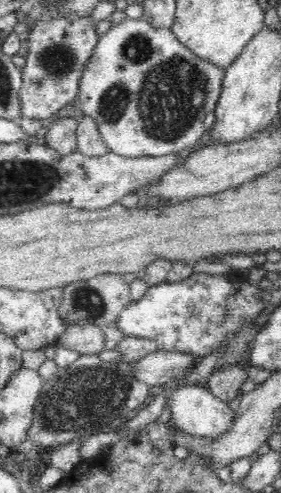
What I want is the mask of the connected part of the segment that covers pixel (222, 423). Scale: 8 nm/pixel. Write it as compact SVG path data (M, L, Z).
M182 385L174 391L170 403L168 403L172 412L171 423L186 433L194 436L207 437L209 441L212 439L220 439L222 435L226 435L234 423L234 409L229 407L226 402L215 397L210 390L202 385Z

